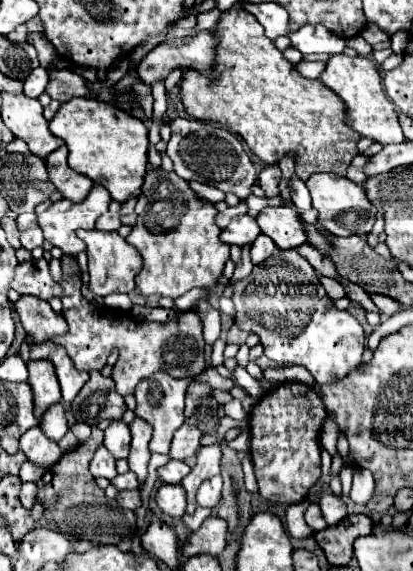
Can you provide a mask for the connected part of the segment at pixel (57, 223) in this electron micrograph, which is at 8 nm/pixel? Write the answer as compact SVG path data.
M94 185L90 195L82 203L72 203L68 199L52 203L46 211L38 213L38 225L44 231L44 239L50 241L54 247L60 247L64 255L78 255L80 251L86 249L86 245L82 243L82 239L76 237L76 229L94 229L96 219L108 211L110 201L112 201L110 193L102 185Z

